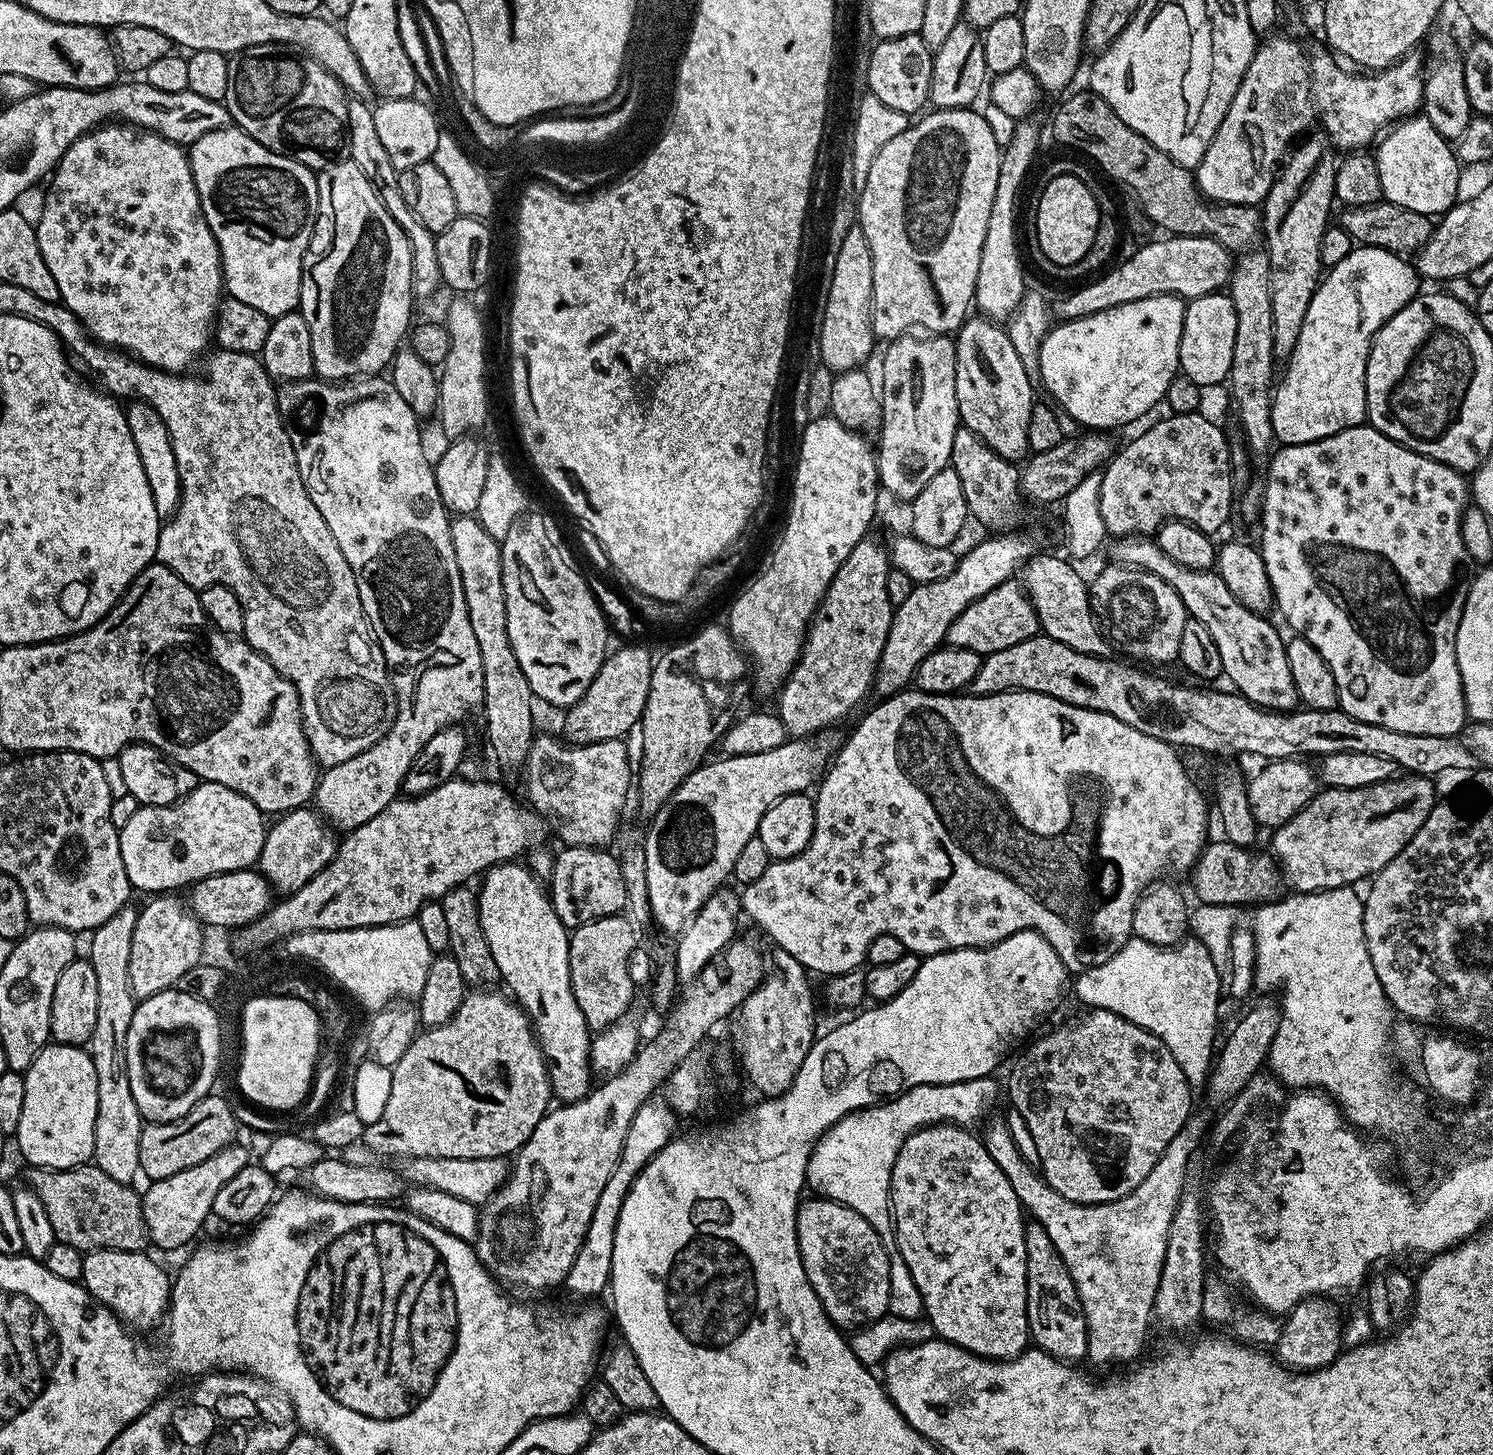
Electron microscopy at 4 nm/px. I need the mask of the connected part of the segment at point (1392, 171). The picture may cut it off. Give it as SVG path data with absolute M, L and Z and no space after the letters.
M1413 114L1399 121L1395 126L1389 127L1375 148L1378 182L1382 182L1382 197L1387 203L1402 206L1406 210L1414 210L1429 218L1439 217L1457 203L1458 197L1461 195L1459 192L1462 165L1456 159L1453 145L1444 140L1442 134L1438 134L1438 130L1434 130L1434 126L1430 126L1427 116Z

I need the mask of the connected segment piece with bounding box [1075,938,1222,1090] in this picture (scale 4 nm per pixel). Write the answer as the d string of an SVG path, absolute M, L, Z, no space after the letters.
M1132 938L1120 947L1118 954L1098 966L1084 969L1075 977L1076 996L1082 1003L1088 1004L1084 1006L1089 1009L1105 1008L1154 1034L1168 1047L1170 1054L1174 1054L1188 1083L1193 1089L1200 1090L1205 1087L1214 1064L1214 1049L1218 1044L1216 1022L1221 1019L1219 1004L1222 999L1220 972L1221 969L1198 938L1185 938L1171 946L1147 944L1144 940Z

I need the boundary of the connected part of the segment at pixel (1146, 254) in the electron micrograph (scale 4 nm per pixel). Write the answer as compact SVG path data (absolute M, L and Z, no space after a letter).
M1168 234L1163 238L1165 240L1152 240L1149 244L1141 243L1136 249L1134 258L1113 263L1107 271L1097 275L1091 282L1076 286L1081 288L1076 288L1069 296L1062 297L1056 306L1054 304L1055 319L1060 322L1081 320L1110 310L1114 306L1138 302L1151 296L1179 296L1185 301L1190 301L1211 292L1219 292L1227 285L1229 278L1232 277L1234 256L1222 242L1209 236Z

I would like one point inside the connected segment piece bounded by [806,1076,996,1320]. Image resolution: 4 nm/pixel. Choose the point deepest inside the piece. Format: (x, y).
(852, 1163)

